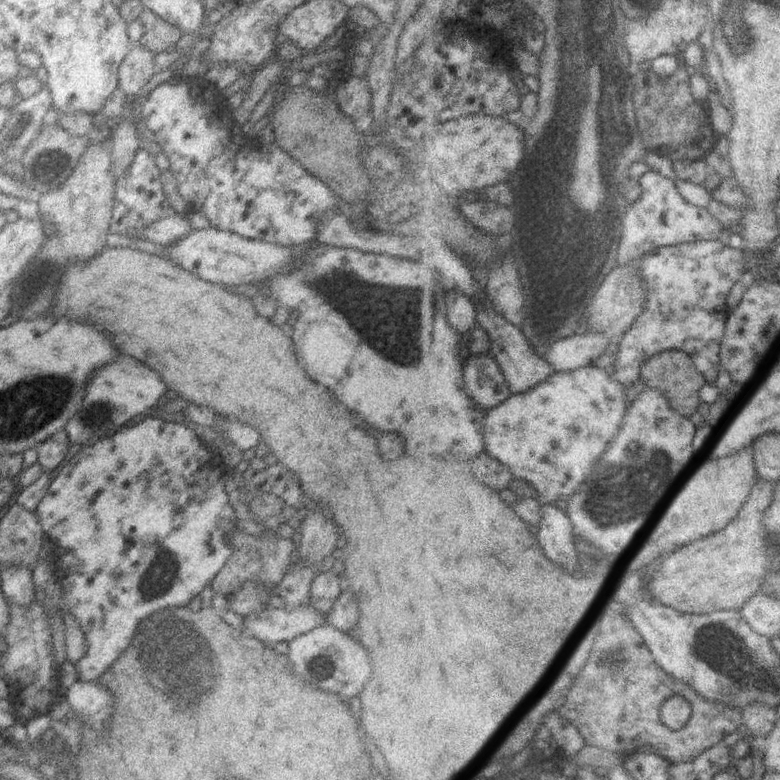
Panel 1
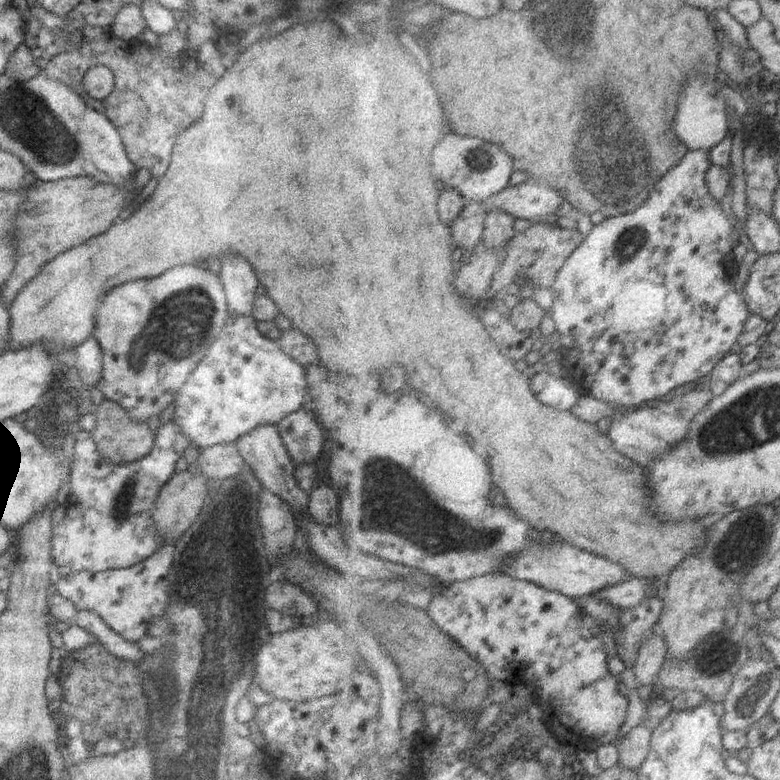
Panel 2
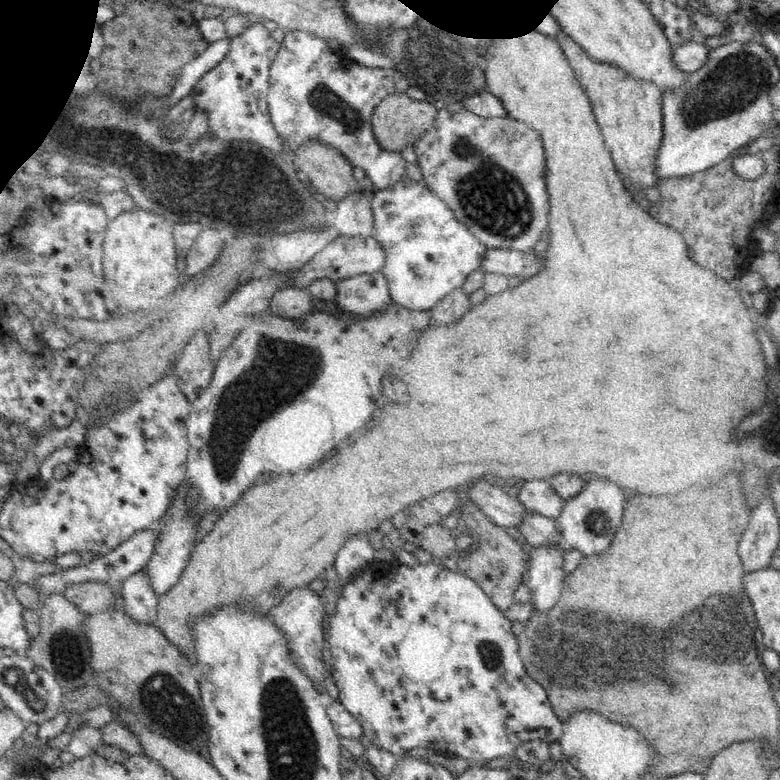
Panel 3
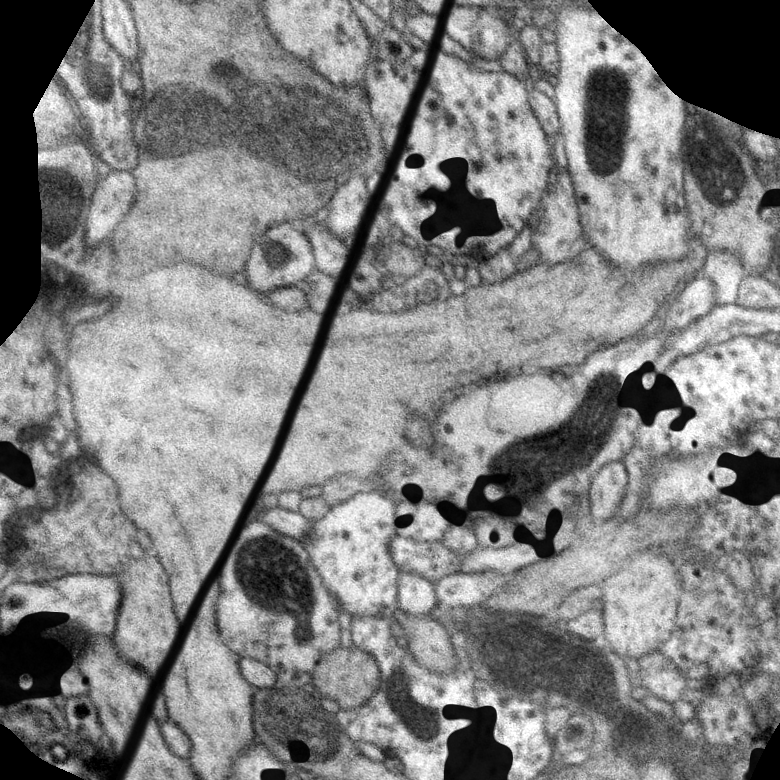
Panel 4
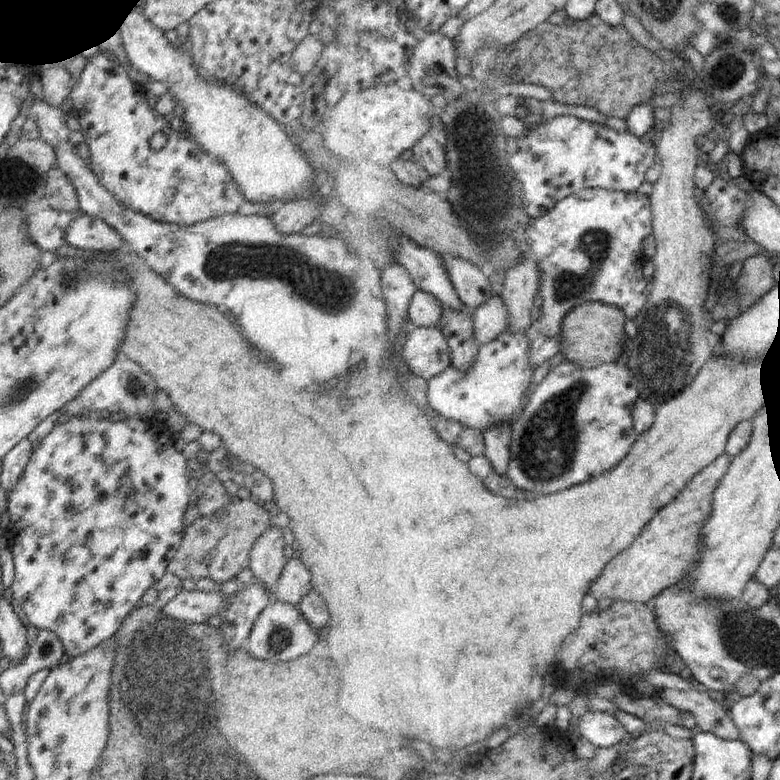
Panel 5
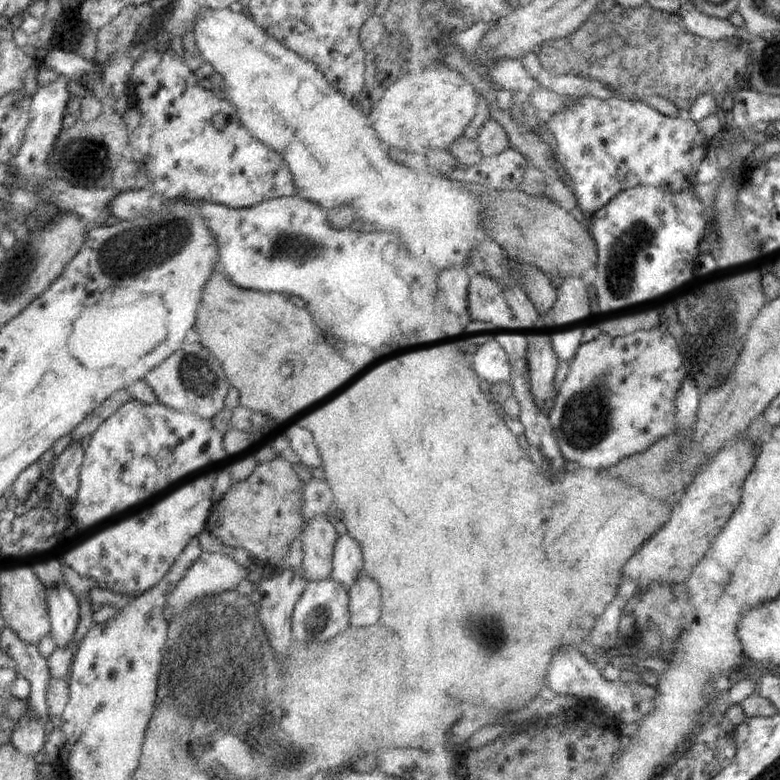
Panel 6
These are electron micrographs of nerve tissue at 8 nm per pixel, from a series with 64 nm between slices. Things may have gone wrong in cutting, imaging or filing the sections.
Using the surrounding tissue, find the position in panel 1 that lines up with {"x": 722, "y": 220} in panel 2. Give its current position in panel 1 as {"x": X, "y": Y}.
{"x": 66, "y": 606}

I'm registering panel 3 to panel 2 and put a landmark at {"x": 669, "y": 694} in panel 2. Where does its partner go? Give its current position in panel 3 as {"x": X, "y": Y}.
{"x": 37, "y": 604}

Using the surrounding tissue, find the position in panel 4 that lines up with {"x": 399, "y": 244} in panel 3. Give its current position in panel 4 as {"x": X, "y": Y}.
{"x": 377, "y": 563}

